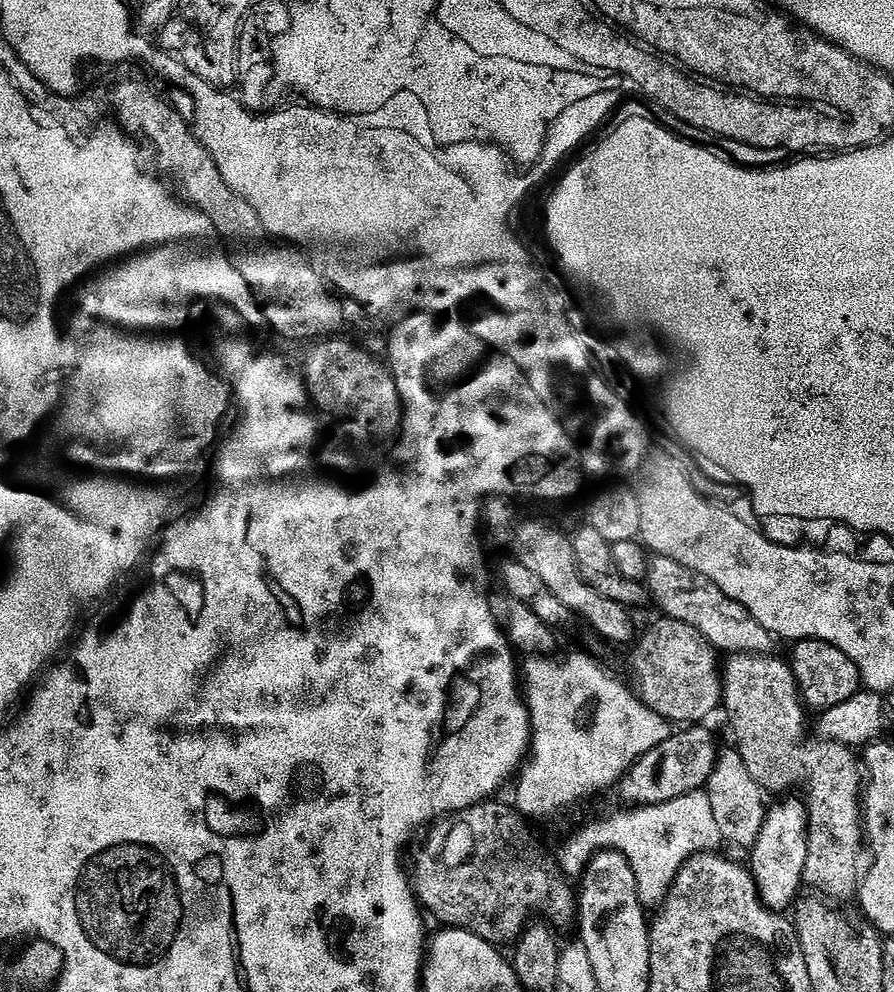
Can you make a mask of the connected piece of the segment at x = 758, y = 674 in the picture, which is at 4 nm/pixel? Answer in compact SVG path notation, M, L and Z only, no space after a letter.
M737 652L729 655L722 668L724 677L724 703L722 708L723 711L728 711L728 720L732 723L733 730L736 731L735 747L739 749L742 758L745 759L747 769L750 770L750 773L752 773L763 789L769 793L784 792L787 788L796 788L799 784L808 784L808 796L806 795L808 806L808 857L806 858L806 870L804 871L804 884L808 886L817 884L821 888L817 889L824 894L833 892L836 896L855 897L858 892L858 877L862 872L862 864L860 868L860 847L865 847L866 844L866 833L862 823L862 789L866 784L866 776L862 771L862 764L858 759L857 753L848 745L831 742L807 744L804 741L804 712L806 713L806 708L800 699L800 687L796 685L796 676L792 673L791 663L787 659L779 660L778 657L779 655L766 652Z

